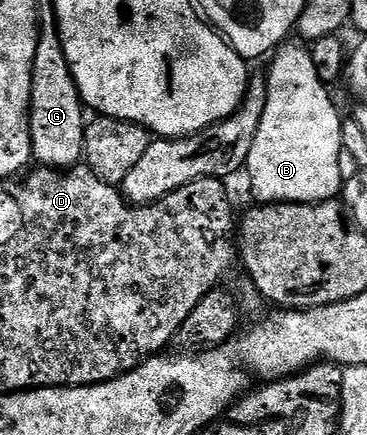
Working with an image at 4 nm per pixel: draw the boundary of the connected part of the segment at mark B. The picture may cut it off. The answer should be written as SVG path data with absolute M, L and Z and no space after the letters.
M285 42L276 49L271 57L272 65L266 71L266 79L268 82L268 105L266 106L266 114L262 114L261 125L258 126L257 136L254 138L253 149L250 150L248 163L246 165L246 173L252 179L252 192L256 195L255 203L261 204L320 204L323 200L334 200L341 195L344 187L342 174L338 170L339 152L344 150L342 142L342 130L344 129L344 120L340 112L336 109L336 104L332 101L329 85L322 82L322 78L318 78L318 70L314 66L314 58L311 51L303 43Z

